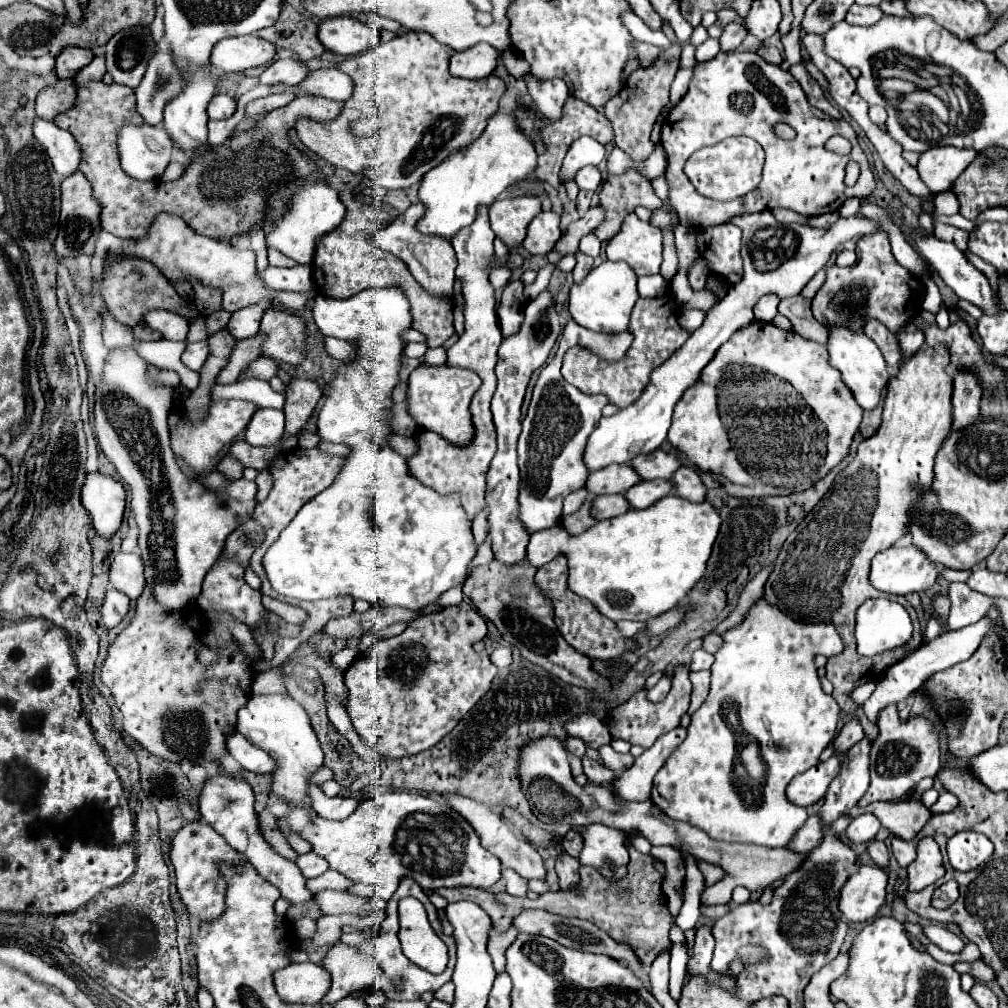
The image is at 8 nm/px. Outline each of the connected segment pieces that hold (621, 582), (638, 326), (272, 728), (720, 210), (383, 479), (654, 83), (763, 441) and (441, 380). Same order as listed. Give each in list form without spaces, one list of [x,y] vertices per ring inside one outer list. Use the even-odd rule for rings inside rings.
[[[666,496],[650,508],[630,508],[626,514],[600,520],[580,536],[566,534],[562,526],[538,530],[530,536],[526,558],[540,568],[544,560],[566,554],[572,592],[588,598],[614,622],[648,622],[672,610],[698,584],[720,524],[720,514],[710,502],[696,504],[680,496]]]
[[[672,296],[640,298],[632,310],[632,320],[628,330],[634,334],[634,342],[632,342],[632,348],[626,352],[626,356],[618,362],[606,362],[586,348],[572,348],[564,356],[562,376],[582,392],[606,394],[610,402],[616,404],[618,408],[630,406],[650,382],[652,370],[660,366],[666,358],[670,358],[690,336],[686,330],[680,328],[676,312],[678,312],[678,306]]]
[[[252,694],[246,706],[238,710],[236,732],[240,732],[254,746],[266,750],[278,762],[280,768],[276,770],[272,784],[272,790],[278,796],[282,796],[292,806],[302,806],[310,802],[310,796],[306,792],[308,780],[324,764],[322,762],[324,754],[306,710],[296,700],[292,700],[286,694],[270,694],[270,696]]]
[[[720,52],[712,60],[700,62],[694,68],[694,78],[690,82],[686,96],[666,116],[666,122],[662,126],[662,146],[668,154],[666,180],[670,186],[670,204],[678,212],[680,224],[686,228],[714,226],[714,224],[728,222],[728,218],[734,218],[738,214],[752,214],[752,212],[774,210],[774,208],[790,208],[790,210],[804,214],[804,216],[820,216],[826,212],[838,212],[838,208],[844,204],[844,200],[848,200],[852,196],[856,196],[860,200],[868,198],[876,186],[874,174],[872,174],[870,164],[868,164],[868,160],[866,160],[866,156],[858,144],[858,136],[856,136],[854,128],[846,120],[830,118],[822,110],[814,108],[806,100],[804,90],[800,88],[800,84],[794,80],[794,76],[788,70],[780,68],[778,64],[764,62],[756,52]],[[776,124],[788,124],[790,128],[794,128],[796,138],[792,138],[792,140],[778,138],[774,134]],[[734,134],[750,136],[764,148],[766,164],[764,164],[764,172],[762,172],[762,182],[756,190],[752,190],[750,194],[746,194],[742,198],[728,200],[728,202],[716,202],[712,198],[698,194],[694,190],[694,186],[690,186],[690,180],[686,178],[682,168],[684,168],[684,162],[702,146],[714,146],[714,144],[718,144],[718,142],[734,136]],[[834,134],[840,134],[852,142],[850,156],[838,156],[838,154],[826,150],[826,142]],[[850,160],[860,164],[860,178],[858,178],[856,186],[852,186],[852,188],[848,188],[844,184],[844,168]]]
[[[398,284],[394,286],[386,286],[386,288],[372,288],[372,290],[362,290],[346,300],[336,300],[336,298],[326,298],[326,296],[316,296],[314,298],[314,320],[318,330],[324,336],[332,336],[338,340],[348,340],[356,346],[356,356],[350,362],[340,364],[340,368],[336,370],[334,378],[330,384],[326,384],[326,402],[322,406],[322,410],[318,412],[318,436],[324,442],[350,442],[346,444],[350,448],[348,460],[344,460],[344,466],[338,474],[338,478],[326,488],[322,490],[318,496],[314,496],[314,500],[306,502],[300,512],[296,514],[296,518],[282,530],[280,538],[268,548],[268,552],[262,558],[262,566],[268,574],[268,580],[272,584],[272,588],[288,598],[296,598],[296,600],[324,600],[324,598],[334,598],[334,596],[352,596],[352,598],[362,598],[368,600],[374,606],[400,606],[400,608],[408,608],[408,610],[422,610],[428,604],[436,602],[440,598],[442,592],[454,588],[454,586],[462,586],[464,580],[468,578],[468,566],[472,562],[472,558],[476,556],[476,542],[472,536],[472,522],[468,520],[462,504],[460,504],[460,494],[438,494],[432,488],[424,486],[422,482],[418,482],[414,476],[410,476],[408,472],[408,460],[404,456],[400,456],[398,452],[394,452],[394,448],[388,444],[388,436],[392,434],[390,430],[390,420],[392,420],[392,390],[396,388],[396,384],[400,382],[398,378],[398,370],[400,370],[400,362],[402,362],[402,352],[406,342],[400,338],[402,332],[412,328],[412,314],[410,314],[410,304],[408,298],[404,296],[402,288]]]
[[[670,46],[668,50],[662,52],[662,56],[654,62],[652,68],[634,70],[628,76],[622,92],[604,106],[604,114],[614,126],[616,146],[620,150],[624,150],[632,160],[644,160],[652,154],[654,144],[650,140],[650,132],[652,132],[652,126],[654,126],[660,110],[668,104],[670,84],[674,80],[674,74],[678,72],[678,68],[680,68],[680,46]]]
[[[752,322],[750,326],[744,326],[742,330],[736,330],[734,334],[732,334],[732,338],[730,338],[730,342],[726,342],[722,348],[718,348],[718,354],[710,360],[710,366],[706,366],[706,370],[702,372],[702,378],[690,388],[690,390],[686,390],[686,394],[682,396],[682,400],[678,402],[678,406],[674,408],[674,416],[672,416],[672,426],[670,426],[670,430],[668,430],[668,440],[670,440],[670,444],[674,446],[674,448],[678,448],[678,450],[682,450],[696,466],[700,466],[704,472],[712,472],[712,474],[718,474],[718,476],[724,476],[724,478],[728,478],[730,482],[734,482],[734,484],[744,484],[744,486],[750,486],[750,484],[768,484],[768,494],[764,494],[764,496],[770,496],[770,494],[792,494],[792,492],[802,492],[802,490],[806,490],[806,488],[810,488],[810,486],[814,486],[820,478],[824,478],[834,466],[838,466],[848,454],[850,454],[850,444],[852,444],[852,438],[854,438],[854,434],[856,434],[856,430],[858,430],[858,426],[860,426],[860,420],[862,420],[862,408],[856,404],[856,400],[854,400],[854,396],[852,396],[852,392],[850,392],[850,388],[842,382],[842,378],[840,378],[840,374],[838,374],[838,370],[834,370],[832,366],[830,366],[830,362],[828,362],[828,350],[822,346],[822,344],[816,344],[816,342],[810,342],[810,340],[804,340],[802,336],[798,336],[798,334],[794,334],[794,332],[786,332],[786,330],[780,330],[780,328],[776,328],[774,324],[770,324],[770,322]]]
[[[420,364],[410,374],[410,386],[408,386],[408,412],[412,414],[414,422],[422,426],[424,430],[432,430],[446,438],[450,444],[462,448],[470,446],[474,438],[474,426],[470,418],[470,400],[472,394],[480,388],[482,380],[474,370],[466,368],[454,368],[454,366],[426,366]]]

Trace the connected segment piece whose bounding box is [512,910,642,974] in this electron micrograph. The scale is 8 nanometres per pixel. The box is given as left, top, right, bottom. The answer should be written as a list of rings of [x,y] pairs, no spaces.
[[[522,910],[518,916],[512,918],[512,926],[518,932],[528,932],[528,934],[542,934],[548,936],[556,942],[560,942],[562,946],[574,948],[574,950],[584,950],[584,952],[594,952],[594,954],[606,954],[612,956],[616,960],[622,960],[624,964],[628,964],[636,974],[640,974],[642,964],[638,962],[638,958],[634,956],[634,952],[630,950],[630,946],[614,942],[606,932],[602,932],[600,928],[592,926],[586,920],[578,920],[578,918],[566,918],[566,916],[558,916],[558,914],[550,914],[546,910]]]

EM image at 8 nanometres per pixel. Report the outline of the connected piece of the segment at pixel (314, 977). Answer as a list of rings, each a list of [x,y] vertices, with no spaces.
[[[290,964],[274,974],[274,986],[284,1002],[318,1004],[330,988],[330,972],[320,964]]]

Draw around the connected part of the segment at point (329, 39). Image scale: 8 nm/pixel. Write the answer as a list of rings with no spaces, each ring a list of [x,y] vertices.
[[[350,16],[328,18],[318,26],[318,38],[326,50],[340,56],[354,56],[378,44],[378,34],[364,22]]]

